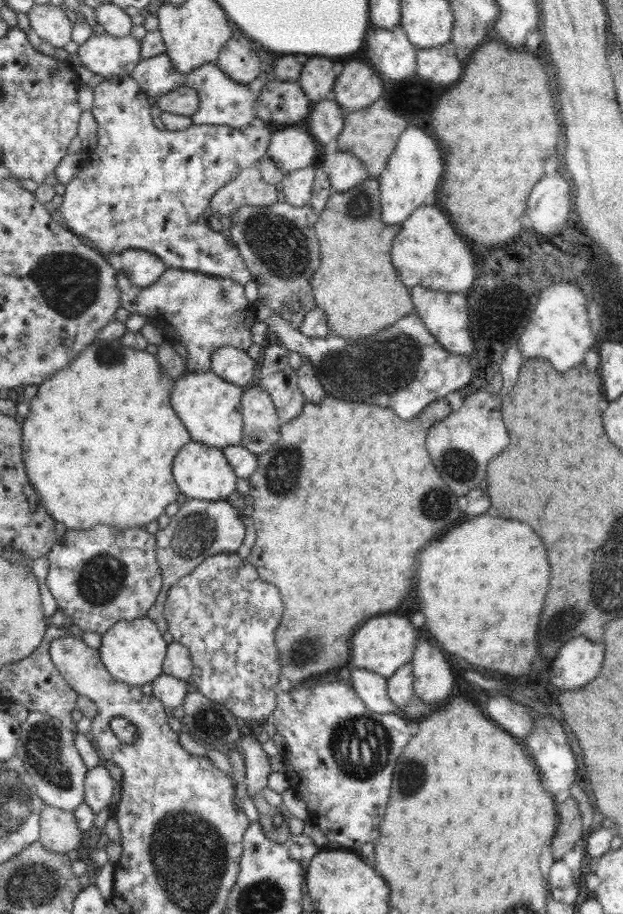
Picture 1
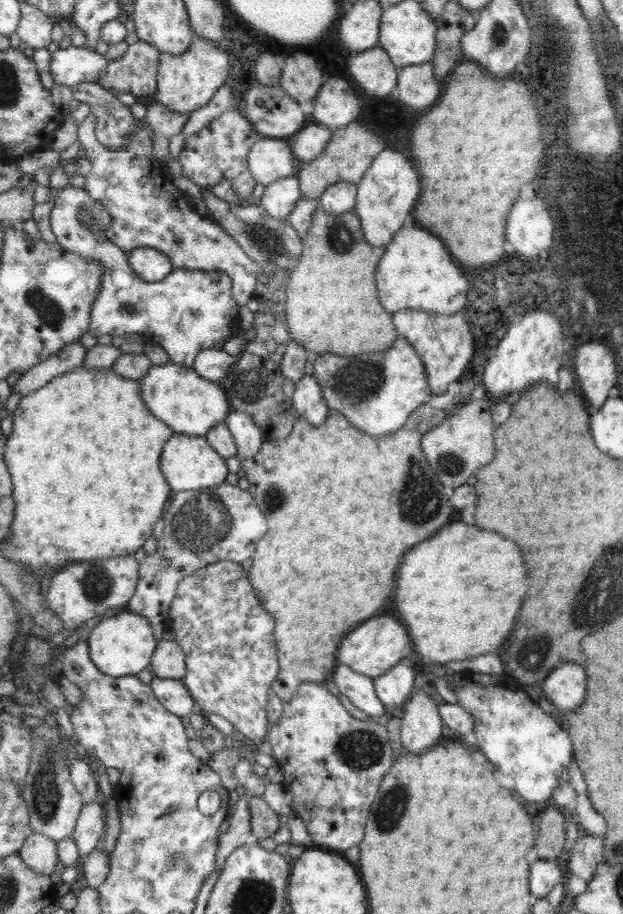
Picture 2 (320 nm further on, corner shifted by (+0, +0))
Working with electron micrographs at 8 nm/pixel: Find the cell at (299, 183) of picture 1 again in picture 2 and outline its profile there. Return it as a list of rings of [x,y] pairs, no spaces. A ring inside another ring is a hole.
[[[291,175],[266,185],[260,204],[272,218],[283,220],[292,212],[300,198],[299,180]]]

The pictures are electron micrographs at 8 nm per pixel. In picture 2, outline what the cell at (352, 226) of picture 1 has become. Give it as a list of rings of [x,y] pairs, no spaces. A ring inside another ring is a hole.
[[[321,208],[313,212],[310,228],[301,241],[302,254],[285,288],[285,317],[291,338],[314,355],[331,352],[348,359],[390,348],[398,336],[392,314],[379,303],[375,281],[375,270],[385,247],[370,246],[366,242],[360,219],[353,211],[328,214]]]

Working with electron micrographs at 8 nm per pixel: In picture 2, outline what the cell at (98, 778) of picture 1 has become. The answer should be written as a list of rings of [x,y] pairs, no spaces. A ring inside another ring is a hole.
[[[96,800],[84,803],[80,811],[73,835],[80,858],[90,854],[98,844],[98,840],[105,834],[106,819],[104,806]]]

